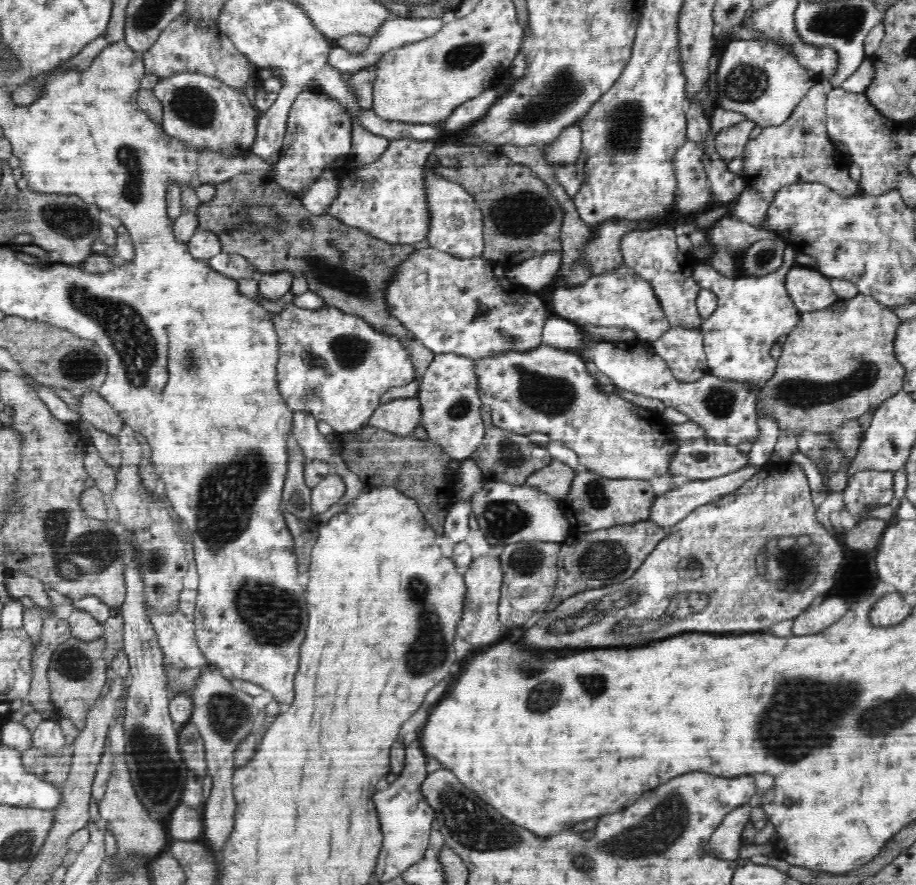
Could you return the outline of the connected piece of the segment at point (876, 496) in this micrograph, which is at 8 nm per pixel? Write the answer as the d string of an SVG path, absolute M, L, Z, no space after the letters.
M860 470L852 474L842 490L846 510L860 518L872 506L887 505L895 498L894 472L889 470Z

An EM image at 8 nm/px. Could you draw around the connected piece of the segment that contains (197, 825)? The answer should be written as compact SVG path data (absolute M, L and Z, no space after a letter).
M180 804L171 810L168 830L170 836L176 840L200 840L204 832L203 817L198 814L196 807Z

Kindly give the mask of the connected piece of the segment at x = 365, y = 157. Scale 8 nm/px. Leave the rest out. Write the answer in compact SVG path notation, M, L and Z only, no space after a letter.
M351 117L352 159L356 165L370 164L388 148L388 143L391 140L384 136L376 136L358 122L360 122L358 117Z

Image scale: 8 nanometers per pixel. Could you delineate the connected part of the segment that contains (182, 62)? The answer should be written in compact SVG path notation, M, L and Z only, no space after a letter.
M185 13L180 14L160 34L157 42L143 55L145 74L156 74L159 79L168 78L180 72L199 72L219 78L226 86L244 93L254 83L257 85L256 69L250 65L230 39L224 36L214 25L196 25L188 20Z

